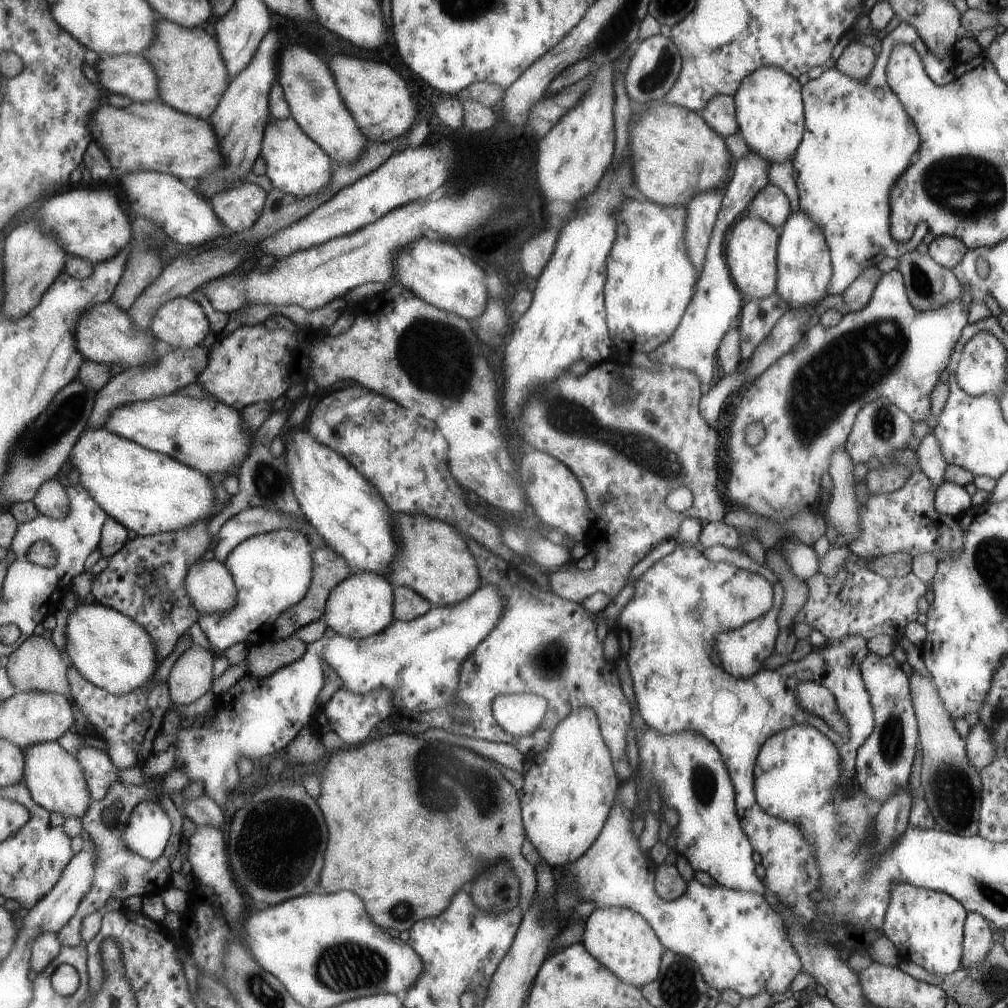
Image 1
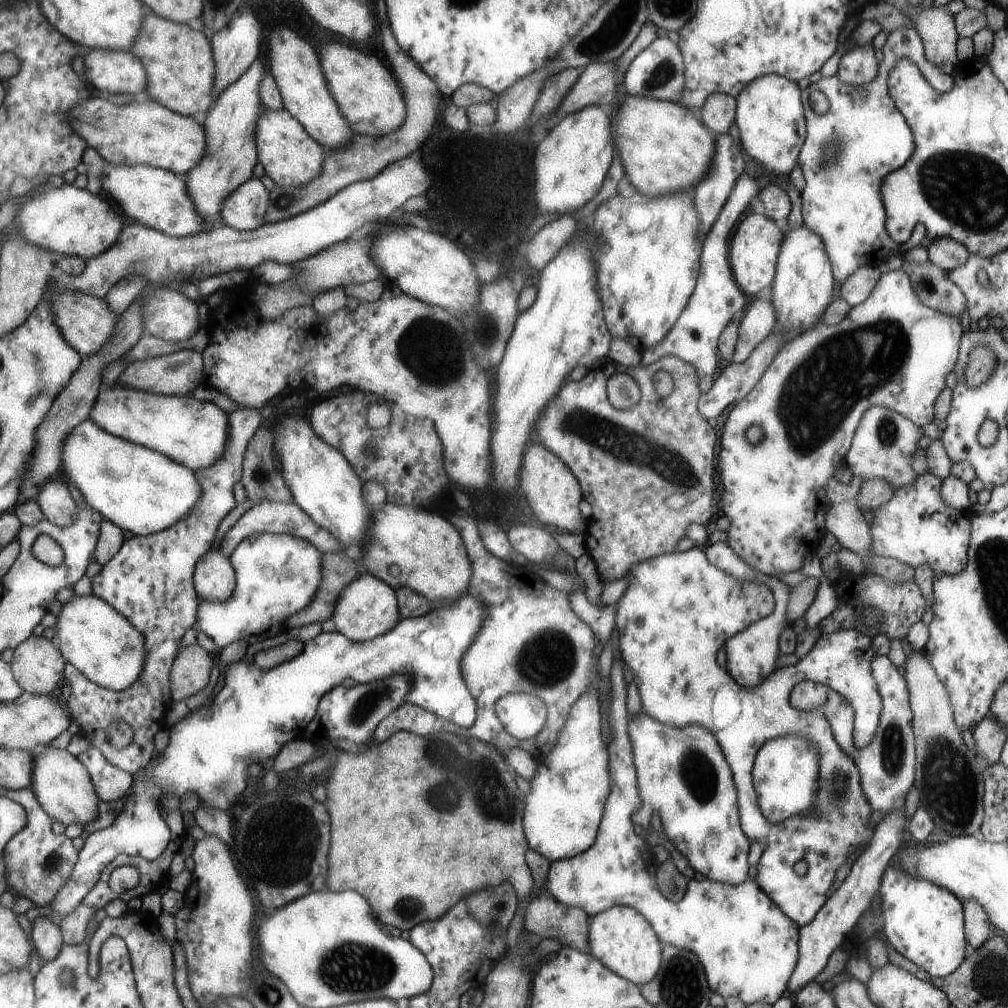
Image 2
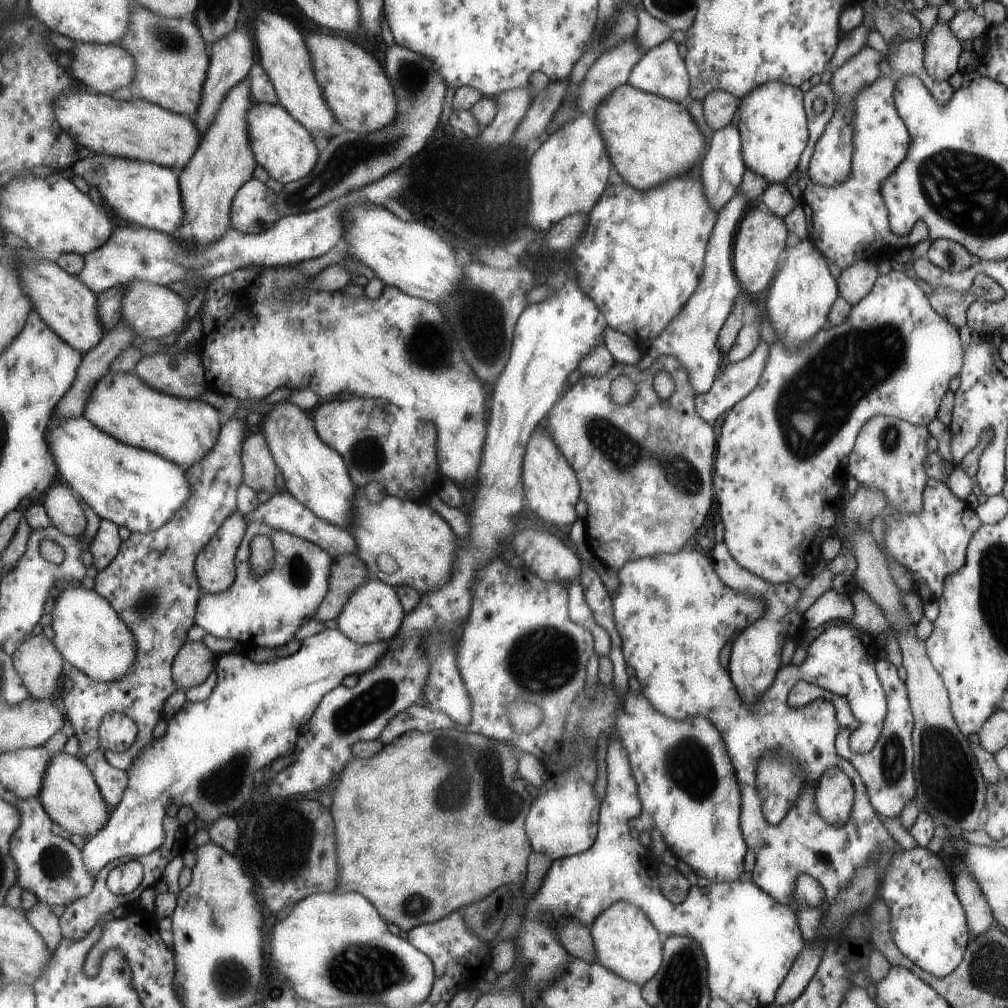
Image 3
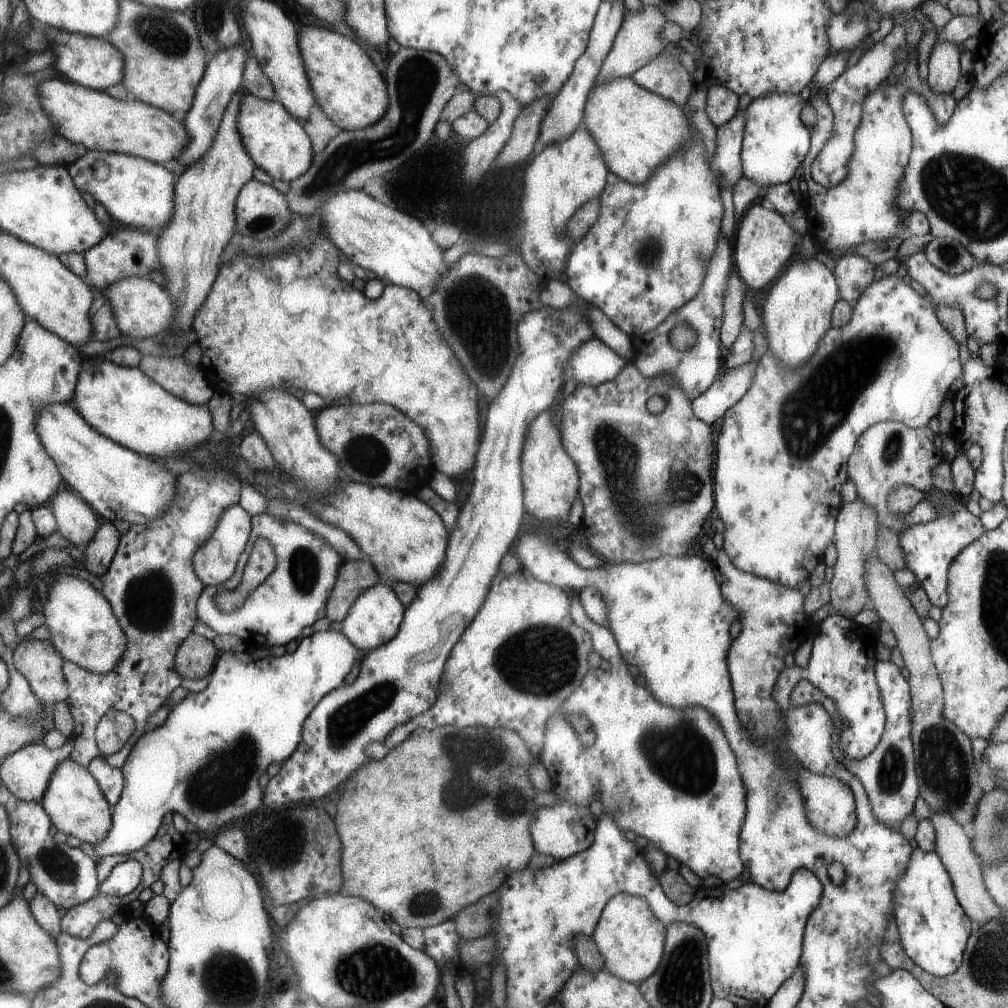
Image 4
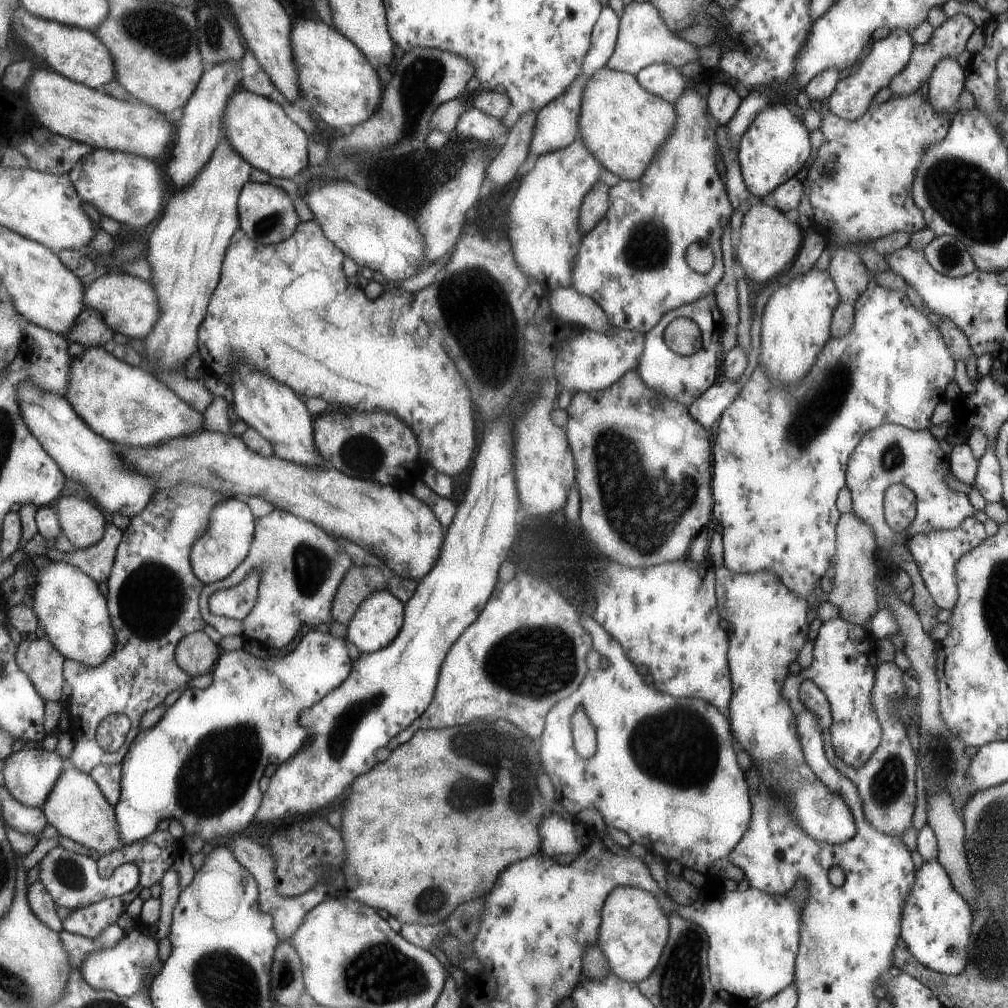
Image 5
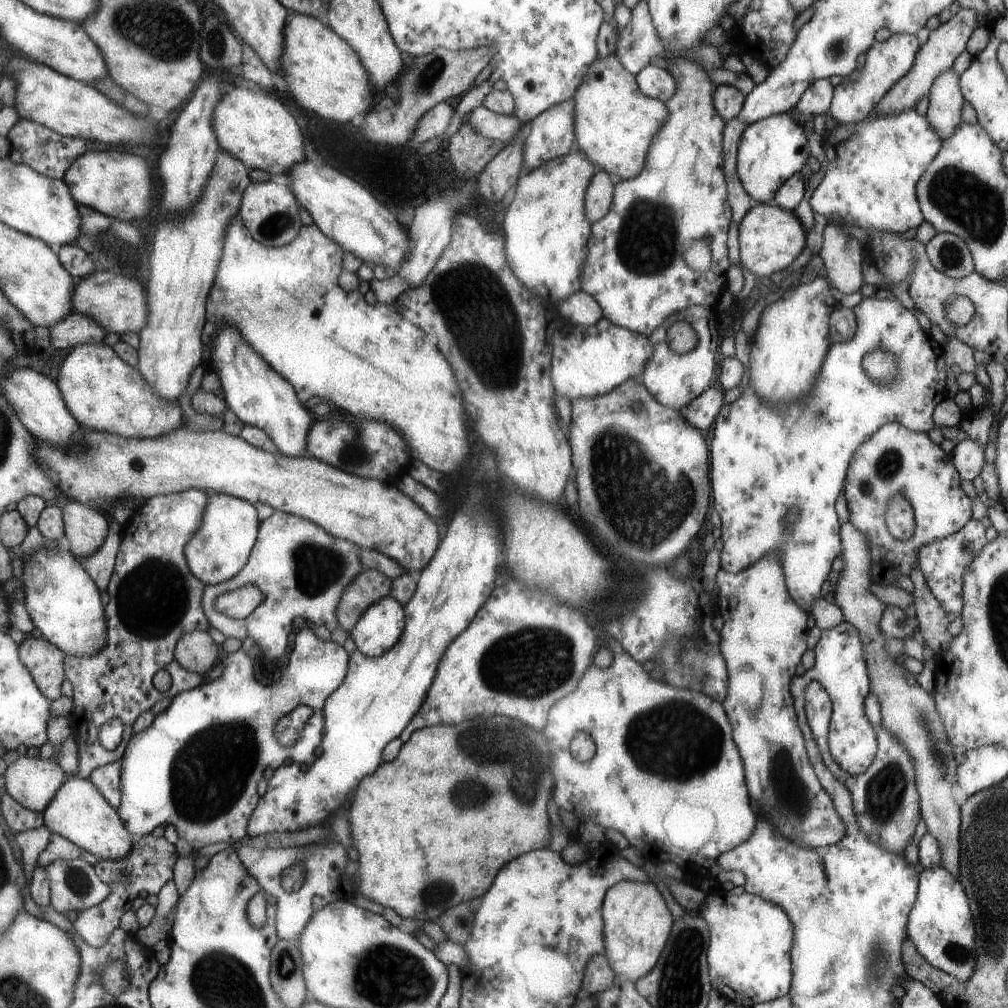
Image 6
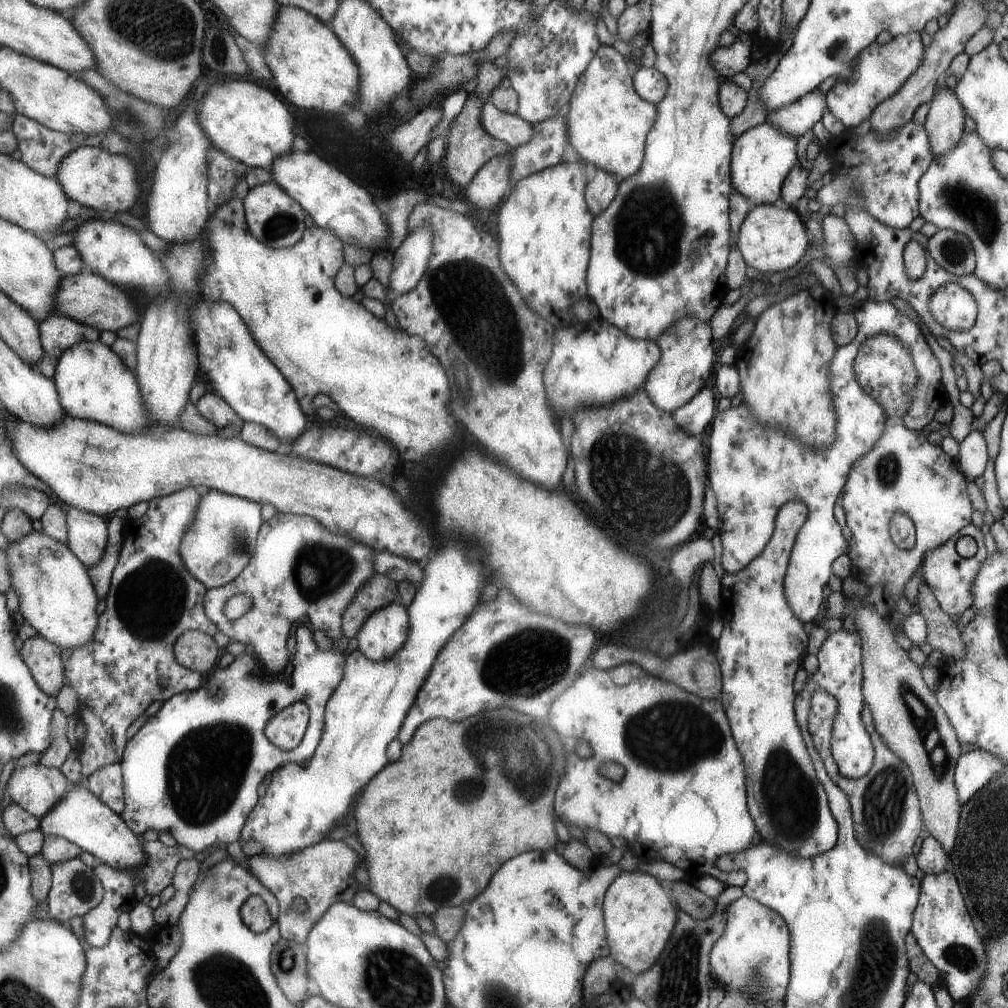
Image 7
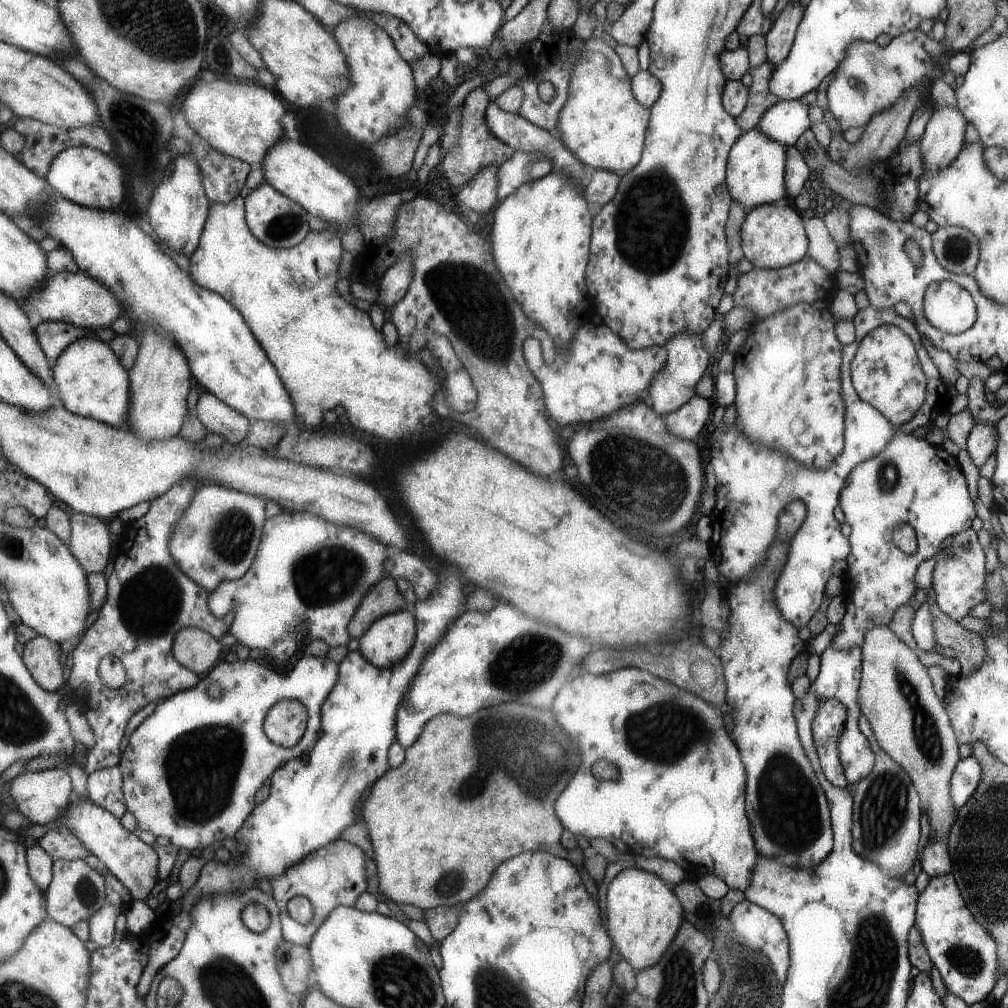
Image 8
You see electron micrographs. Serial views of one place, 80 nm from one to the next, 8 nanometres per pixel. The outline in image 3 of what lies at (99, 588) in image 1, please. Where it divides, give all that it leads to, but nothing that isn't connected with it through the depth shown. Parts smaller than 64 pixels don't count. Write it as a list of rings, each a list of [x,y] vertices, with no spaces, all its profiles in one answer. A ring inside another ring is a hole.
[[[246,411],[238,412],[226,420],[212,452],[187,467],[188,479],[192,484],[192,496],[187,504],[160,529],[148,533],[131,532],[108,567],[97,572],[94,578],[94,589],[112,603],[136,636],[136,668],[128,677],[108,683],[91,679],[86,672],[66,661],[64,674],[72,681],[72,687],[61,702],[67,720],[80,738],[81,759],[101,748],[100,726],[107,714],[112,712],[129,715],[139,729],[135,742],[125,752],[106,752],[108,761],[115,768],[126,771],[155,741],[153,730],[163,719],[165,702],[178,689],[174,679],[174,661],[188,641],[187,632],[196,624],[196,608],[205,600],[196,573],[197,557],[229,516],[239,512],[238,490],[244,483],[245,431],[251,422],[258,421],[257,415],[245,414]]]

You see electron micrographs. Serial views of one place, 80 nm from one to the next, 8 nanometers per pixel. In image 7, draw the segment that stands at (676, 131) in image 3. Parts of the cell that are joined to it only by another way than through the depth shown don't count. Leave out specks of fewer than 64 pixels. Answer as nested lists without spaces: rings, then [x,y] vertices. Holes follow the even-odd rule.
[[[600,45],[596,56],[589,62],[588,68],[580,76],[580,81],[573,90],[572,98],[568,102],[567,138],[569,146],[577,152],[584,164],[593,164],[597,169],[608,174],[617,174],[625,179],[635,174],[643,164],[644,145],[649,130],[657,120],[657,106],[641,98],[633,87],[633,78],[628,68],[627,60],[621,56],[621,51],[609,46]]]

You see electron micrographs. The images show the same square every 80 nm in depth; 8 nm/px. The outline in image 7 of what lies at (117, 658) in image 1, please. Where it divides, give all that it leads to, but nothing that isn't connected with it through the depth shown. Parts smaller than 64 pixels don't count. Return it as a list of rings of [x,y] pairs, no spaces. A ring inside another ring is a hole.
[[[31,531],[20,541],[8,542],[6,555],[10,564],[12,583],[19,598],[19,610],[37,634],[48,638],[61,648],[88,645],[95,637],[100,622],[97,604],[100,596],[89,569],[71,550],[45,531]]]

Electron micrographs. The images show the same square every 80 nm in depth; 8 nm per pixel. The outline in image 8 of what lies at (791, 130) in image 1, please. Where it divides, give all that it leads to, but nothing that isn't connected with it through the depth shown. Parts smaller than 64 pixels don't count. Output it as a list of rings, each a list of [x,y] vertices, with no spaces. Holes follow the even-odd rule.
[[[754,128],[743,131],[729,149],[724,174],[724,181],[732,200],[738,202],[747,211],[759,205],[785,201],[787,199],[784,177],[784,166],[787,164],[786,148],[785,145],[768,139]]]

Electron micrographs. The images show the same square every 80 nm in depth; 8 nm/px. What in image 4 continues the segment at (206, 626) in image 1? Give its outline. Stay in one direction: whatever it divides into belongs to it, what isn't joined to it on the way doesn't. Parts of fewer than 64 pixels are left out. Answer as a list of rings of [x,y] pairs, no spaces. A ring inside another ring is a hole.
[[[269,513],[255,515],[252,523],[248,548],[240,556],[235,574],[228,582],[204,587],[198,602],[199,622],[206,624],[217,634],[239,636],[245,642],[253,641],[268,649],[279,644],[287,648],[288,644],[299,638],[309,625],[324,617],[326,603],[336,584],[343,558],[337,550],[329,546],[328,542],[301,523],[274,517]],[[260,538],[269,539],[273,545],[278,560],[277,566],[268,580],[261,583],[261,586],[249,595],[245,604],[237,612],[223,612],[216,605],[215,596],[239,586],[256,542]]]

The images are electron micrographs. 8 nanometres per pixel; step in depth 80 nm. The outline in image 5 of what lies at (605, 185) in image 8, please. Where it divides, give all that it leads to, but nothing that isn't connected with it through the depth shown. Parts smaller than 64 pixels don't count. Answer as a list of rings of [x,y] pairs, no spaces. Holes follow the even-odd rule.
[[[599,180],[593,185],[580,205],[579,226],[581,234],[589,232],[603,218],[608,207],[608,186]]]

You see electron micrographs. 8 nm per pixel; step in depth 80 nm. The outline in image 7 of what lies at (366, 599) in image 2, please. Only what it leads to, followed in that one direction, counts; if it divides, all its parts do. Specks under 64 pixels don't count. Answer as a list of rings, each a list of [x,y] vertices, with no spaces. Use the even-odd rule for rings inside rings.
[[[391,602],[376,610],[360,626],[355,636],[356,649],[373,662],[386,661],[407,641],[410,627],[407,608]]]

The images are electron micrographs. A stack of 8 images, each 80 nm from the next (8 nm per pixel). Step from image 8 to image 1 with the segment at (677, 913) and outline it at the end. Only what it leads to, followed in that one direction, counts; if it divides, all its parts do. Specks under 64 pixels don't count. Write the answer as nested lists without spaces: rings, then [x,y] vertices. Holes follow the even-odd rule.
[[[627,907],[595,909],[584,922],[580,942],[597,962],[604,964],[613,974],[631,986],[648,985],[659,972],[660,958],[665,948],[642,914]]]

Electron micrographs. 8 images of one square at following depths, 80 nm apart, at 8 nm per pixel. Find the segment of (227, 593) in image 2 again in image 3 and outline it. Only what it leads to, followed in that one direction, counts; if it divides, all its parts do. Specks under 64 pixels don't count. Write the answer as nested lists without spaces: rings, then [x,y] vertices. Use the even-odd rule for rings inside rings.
[[[242,512],[233,513],[196,560],[204,596],[227,590],[237,576],[236,556],[248,529]]]

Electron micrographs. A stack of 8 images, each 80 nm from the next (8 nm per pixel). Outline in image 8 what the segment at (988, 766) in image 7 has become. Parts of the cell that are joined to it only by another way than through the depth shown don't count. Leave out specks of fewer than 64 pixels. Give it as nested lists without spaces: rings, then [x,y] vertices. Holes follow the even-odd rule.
[[[975,757],[961,758],[949,779],[949,794],[953,808],[959,810],[975,792],[980,781],[981,767]]]

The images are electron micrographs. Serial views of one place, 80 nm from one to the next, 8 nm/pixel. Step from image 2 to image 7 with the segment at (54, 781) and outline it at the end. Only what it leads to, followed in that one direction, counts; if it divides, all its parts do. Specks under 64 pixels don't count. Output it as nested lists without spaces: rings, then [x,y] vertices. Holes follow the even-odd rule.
[[[87,785],[72,787],[65,798],[42,818],[38,830],[42,830],[46,836],[68,838],[118,871],[141,871],[149,862],[148,851],[140,835],[136,835],[122,815],[107,806]]]

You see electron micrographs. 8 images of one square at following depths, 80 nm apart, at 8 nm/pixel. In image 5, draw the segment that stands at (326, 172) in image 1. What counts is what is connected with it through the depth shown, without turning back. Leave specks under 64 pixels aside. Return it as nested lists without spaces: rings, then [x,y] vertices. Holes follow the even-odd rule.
[[[239,89],[231,100],[224,117],[224,133],[232,146],[254,167],[271,177],[296,180],[309,164],[309,136],[295,124],[285,108],[271,98]]]

